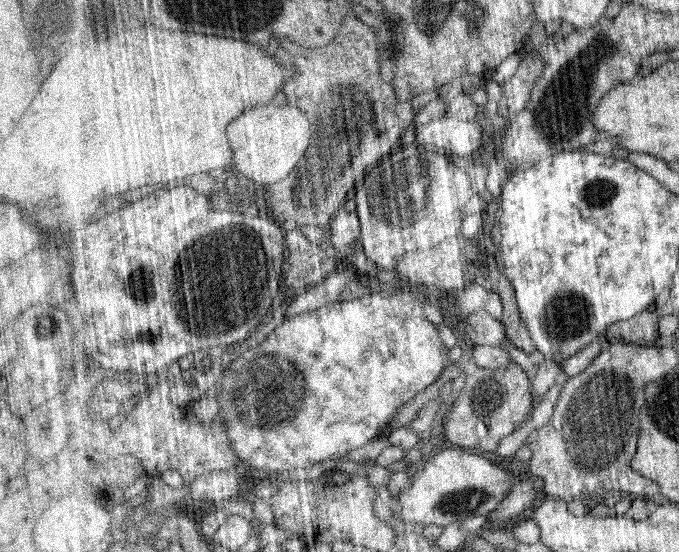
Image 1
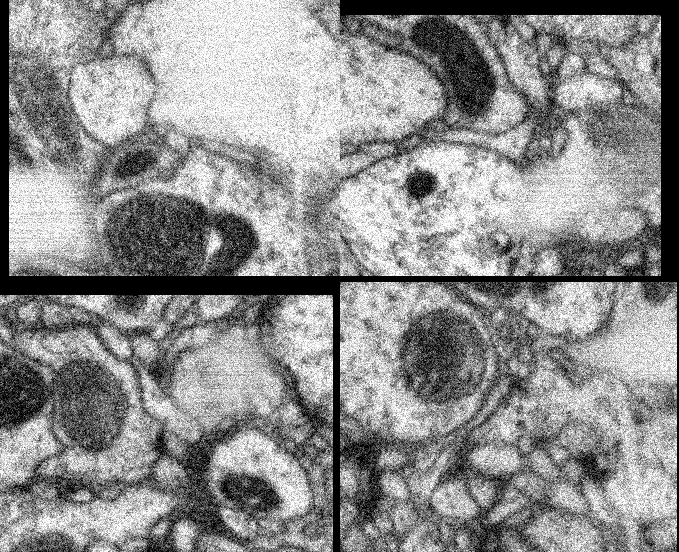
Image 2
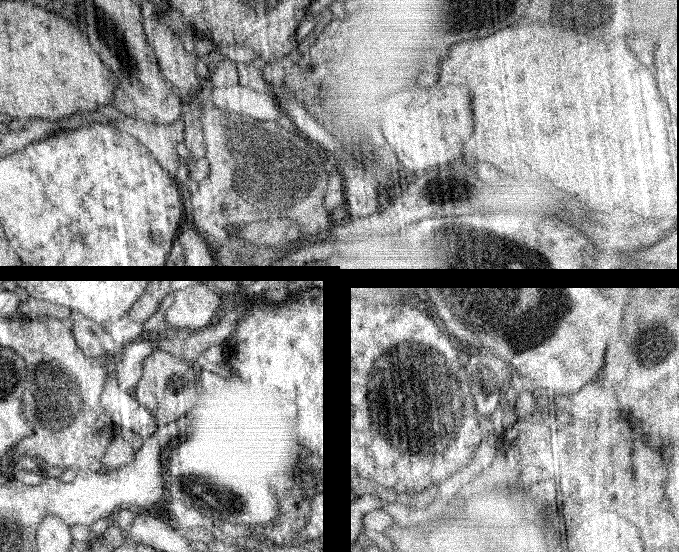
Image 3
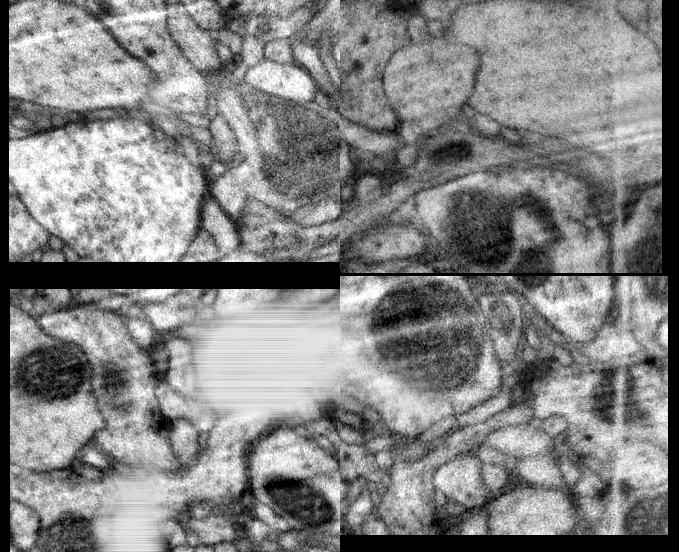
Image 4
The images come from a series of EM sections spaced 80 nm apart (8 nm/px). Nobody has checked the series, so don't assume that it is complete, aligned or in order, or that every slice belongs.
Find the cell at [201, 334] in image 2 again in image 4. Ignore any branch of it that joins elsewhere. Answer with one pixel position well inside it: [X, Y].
[182, 376]

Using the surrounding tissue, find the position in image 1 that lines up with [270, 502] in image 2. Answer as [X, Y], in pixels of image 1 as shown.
[430, 513]

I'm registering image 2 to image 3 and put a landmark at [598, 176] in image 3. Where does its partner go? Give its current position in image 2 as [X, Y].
[281, 127]

